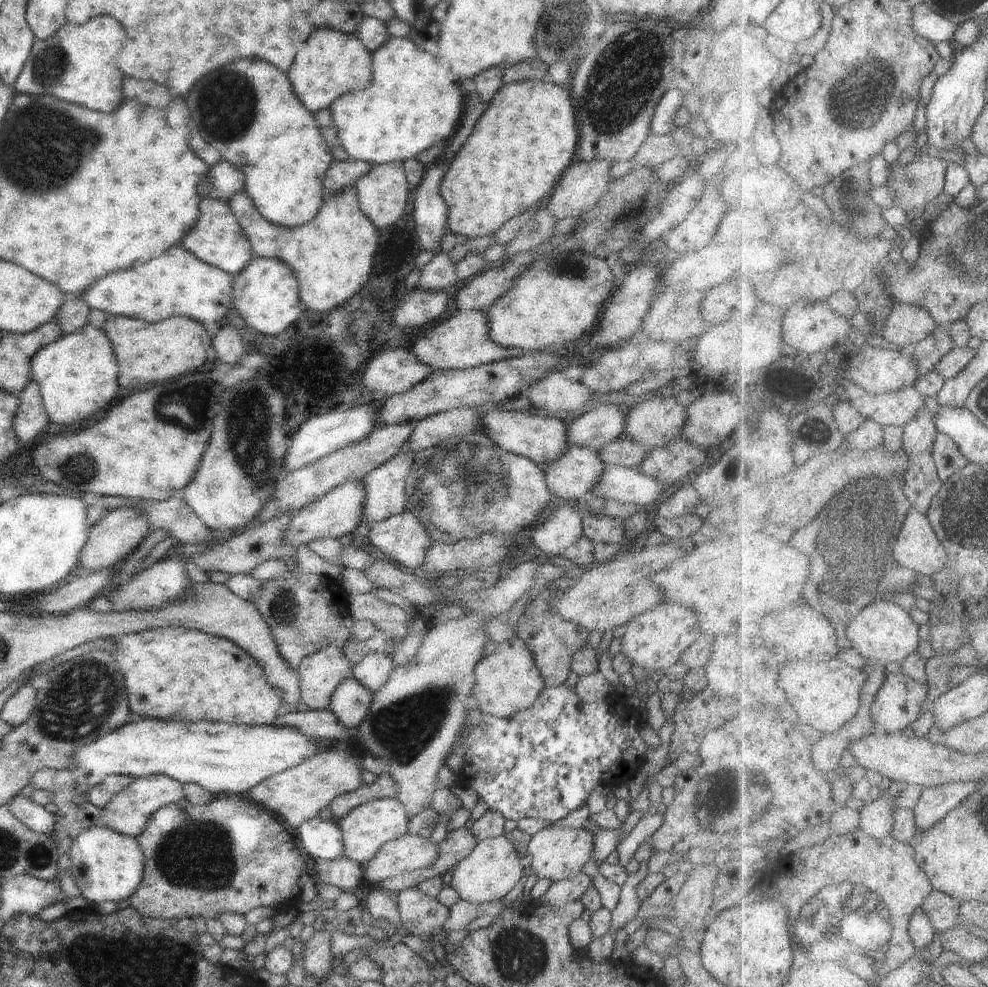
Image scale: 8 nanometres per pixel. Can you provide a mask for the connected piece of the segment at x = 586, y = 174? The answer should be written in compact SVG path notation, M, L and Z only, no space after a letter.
M603 158L570 162L557 180L558 183L550 191L550 194L541 200L540 206L548 207L556 220L570 218L570 216L577 218L584 215L606 194L610 182L614 179L610 173L611 168L612 161Z

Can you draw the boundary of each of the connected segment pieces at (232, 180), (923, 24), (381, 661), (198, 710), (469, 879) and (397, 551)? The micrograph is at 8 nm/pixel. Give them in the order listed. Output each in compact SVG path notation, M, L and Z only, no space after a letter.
M224 160L209 167L204 180L200 180L198 190L201 197L228 201L235 192L243 190L245 178L238 167Z
M926 3L915 7L915 28L926 38L933 40L936 44L940 42L952 42L959 29L952 19L942 16L937 10L934 10Z
M368 653L353 664L352 674L360 684L374 692L389 679L395 666L396 662L391 655Z
M163 626L161 629L146 629L139 633L125 634L119 636L116 641L116 662L119 664L124 675L125 696L128 699L130 710L140 715L142 718L160 719L165 721L178 721L183 723L195 723L198 721L210 721L213 723L247 724L247 725L267 725L274 724L278 715L284 710L288 710L283 701L281 688L269 683L264 669L257 663L257 660L240 648L234 641L203 633L194 629L184 627Z
M505 834L478 841L474 850L455 866L449 886L458 892L460 899L471 903L500 901L524 876L524 865L516 850Z
M406 510L372 524L368 540L397 566L410 572L424 566L427 550L433 543L425 526Z

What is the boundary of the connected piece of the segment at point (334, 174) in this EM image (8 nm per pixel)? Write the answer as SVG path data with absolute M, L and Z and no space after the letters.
M334 159L322 179L324 191L326 193L335 193L347 186L353 186L358 178L372 168L372 165L372 163L364 161L339 161Z

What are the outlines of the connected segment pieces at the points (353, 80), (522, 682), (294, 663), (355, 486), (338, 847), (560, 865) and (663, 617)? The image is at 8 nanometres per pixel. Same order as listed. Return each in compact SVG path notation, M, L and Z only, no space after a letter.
M314 28L304 44L298 44L298 54L286 72L292 88L310 112L329 108L338 97L353 90L366 88L372 78L371 52L354 33L331 28Z
M518 638L498 644L494 654L485 656L476 664L474 674L475 685L469 704L481 710L484 715L495 717L506 718L530 708L534 699L546 687L530 648Z
M288 571L282 576L267 580L262 587L262 595L254 604L270 627L277 644L277 651L289 667L296 669L303 658L324 647L340 647L350 639L350 629L354 618L351 616L349 594L342 590L337 580L328 575L305 573L298 576Z
M348 481L329 490L324 496L307 504L293 516L283 540L293 547L311 543L316 539L339 539L354 531L359 525L365 505L365 486L362 481Z
M314 817L291 830L302 850L314 859L335 859L343 856L345 844L339 826L331 821Z
M584 826L574 827L546 827L536 833L530 840L527 854L532 856L534 872L538 878L549 878L553 882L571 879L584 870L583 866L594 856L594 839L590 831Z
M664 602L654 610L645 610L629 620L626 632L622 631L621 654L625 654L632 661L632 666L638 665L640 669L649 671L666 671L683 659L688 646L696 644L698 636L700 636L700 624L696 612L674 602Z

